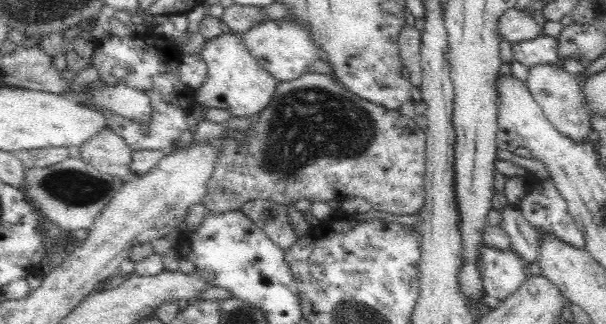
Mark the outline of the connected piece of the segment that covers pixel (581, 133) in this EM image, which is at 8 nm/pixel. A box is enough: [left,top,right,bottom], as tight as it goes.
[527,64,590,142]

